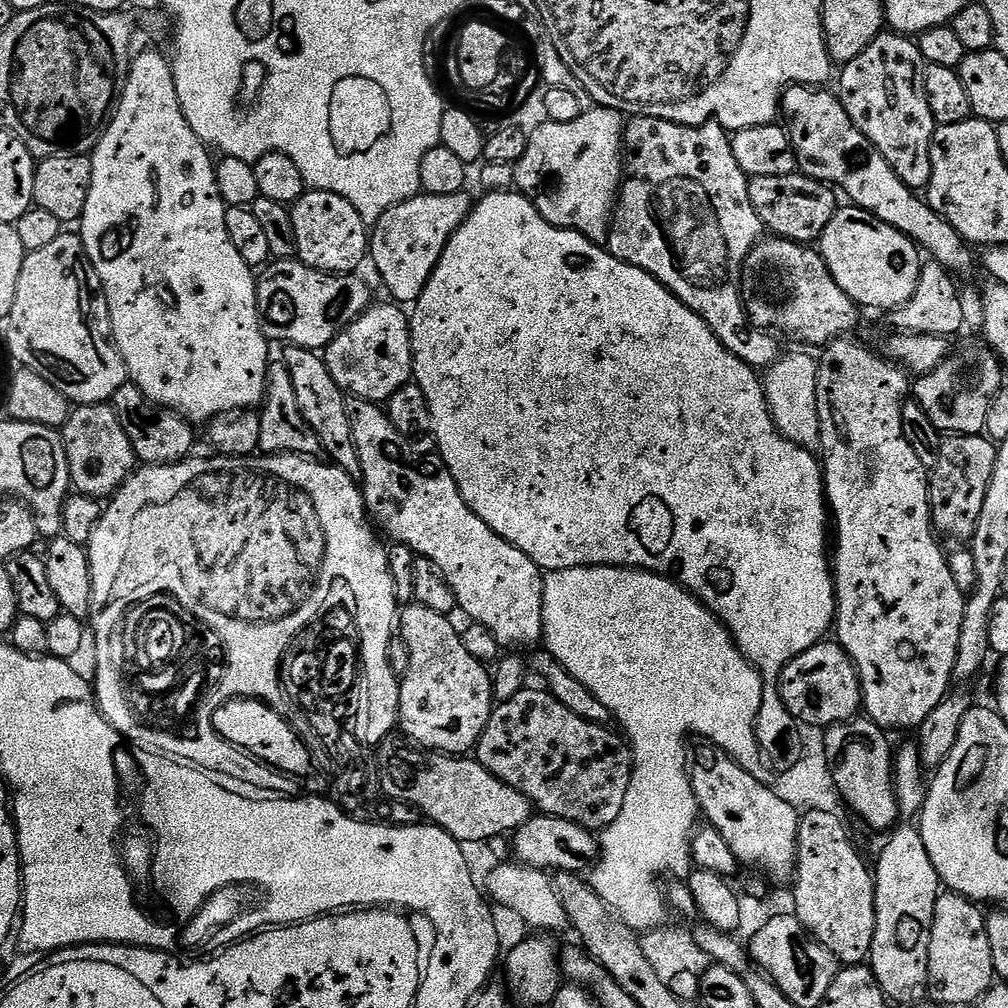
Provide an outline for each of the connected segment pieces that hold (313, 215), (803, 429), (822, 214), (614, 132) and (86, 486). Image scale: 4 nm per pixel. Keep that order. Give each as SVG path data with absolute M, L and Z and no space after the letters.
M305 191L290 208L298 260L314 270L352 274L370 252L370 228L346 198L333 192Z
M811 351L792 352L781 355L762 376L764 385L764 397L768 403L768 411L772 413L772 421L776 424L776 429L792 440L795 444L801 444L803 448L816 450L820 448L820 419L818 418L818 370L820 365L815 355L811 356Z
M803 174L754 176L748 181L748 189L750 202L765 229L773 237L793 240L794 243L805 246L819 241L820 235L826 230L838 207L835 196L837 193L829 185L823 180L815 180Z
M592 106L574 122L543 123L531 129L526 154L514 165L515 187L555 228L581 232L590 243L607 245L610 217L622 183L625 114Z
M111 403L73 407L69 411L68 421L64 423L62 439L70 466L72 488L79 495L107 501L115 496L138 467L134 446L130 446L130 438L126 438L126 430L122 430L122 422L118 422L118 414Z

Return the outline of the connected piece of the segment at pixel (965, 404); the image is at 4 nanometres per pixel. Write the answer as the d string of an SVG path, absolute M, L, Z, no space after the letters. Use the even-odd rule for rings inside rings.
M960 348L948 355L942 363L923 373L914 384L914 400L926 410L926 418L934 422L941 434L978 436L986 426L986 410L994 402L994 394L1005 387L1002 361L991 348Z

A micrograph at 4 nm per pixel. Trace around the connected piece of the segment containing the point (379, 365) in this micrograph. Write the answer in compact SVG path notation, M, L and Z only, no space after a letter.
M376 302L365 309L356 320L341 329L322 352L330 378L338 382L345 394L379 405L413 379L409 313L395 302L387 303Z

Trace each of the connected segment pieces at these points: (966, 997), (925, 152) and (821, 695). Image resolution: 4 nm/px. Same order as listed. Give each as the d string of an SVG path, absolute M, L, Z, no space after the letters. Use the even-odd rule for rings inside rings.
M941 891L934 906L928 951L928 996L940 1004L971 1006L986 995L996 971L990 962L990 938L986 938L986 916L973 901L957 892Z
M885 30L874 38L874 42L870 42L870 46L866 46L866 50L862 50L862 54L858 54L858 58L854 58L854 62L843 65L841 72L844 73L840 76L838 95L854 126L858 126L858 130L862 130L862 134L866 134L869 142L880 151L882 158L890 162L894 174L898 174L906 187L913 190L927 189L932 177L930 146L938 125L924 97L922 61L916 40Z
M821 642L810 650L798 654L781 671L780 694L786 710L796 721L812 723L816 727L829 729L834 724L841 724L844 720L851 720L861 711L862 697L860 695L860 676L856 673L854 662L846 654L846 650L839 642Z

